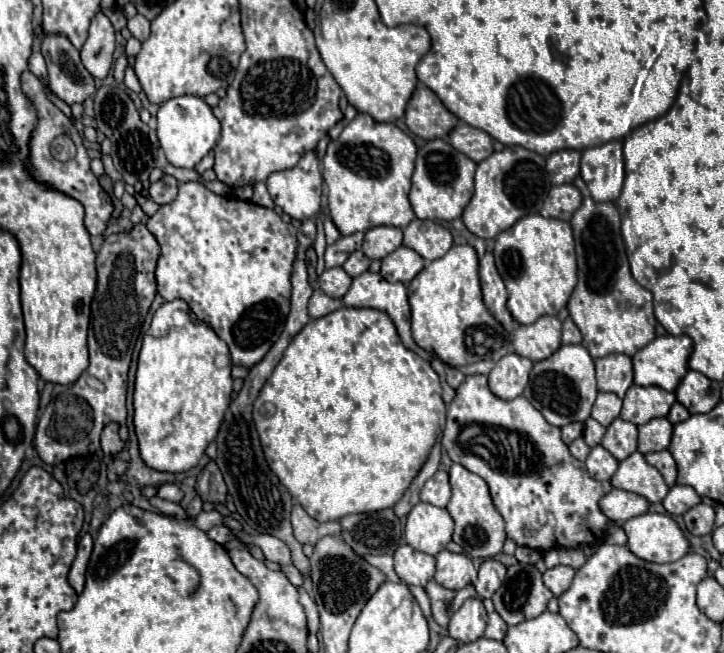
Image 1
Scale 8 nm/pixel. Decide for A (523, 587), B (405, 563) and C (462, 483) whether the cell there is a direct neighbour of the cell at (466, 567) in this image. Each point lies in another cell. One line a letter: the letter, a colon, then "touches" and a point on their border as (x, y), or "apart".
A: apart
B: touches (435, 567)
C: touches (469, 556)

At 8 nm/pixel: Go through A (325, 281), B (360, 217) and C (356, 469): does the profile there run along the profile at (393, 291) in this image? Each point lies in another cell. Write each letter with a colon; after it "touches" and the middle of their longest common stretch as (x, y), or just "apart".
A: touches (348, 289)
B: apart
C: touches (394, 327)

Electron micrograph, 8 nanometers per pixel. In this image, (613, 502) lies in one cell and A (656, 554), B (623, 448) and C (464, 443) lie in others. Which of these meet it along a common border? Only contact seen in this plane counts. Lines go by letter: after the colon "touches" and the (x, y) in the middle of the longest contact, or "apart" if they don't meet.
A: touches (634, 517)
B: apart
C: touches (602, 510)

